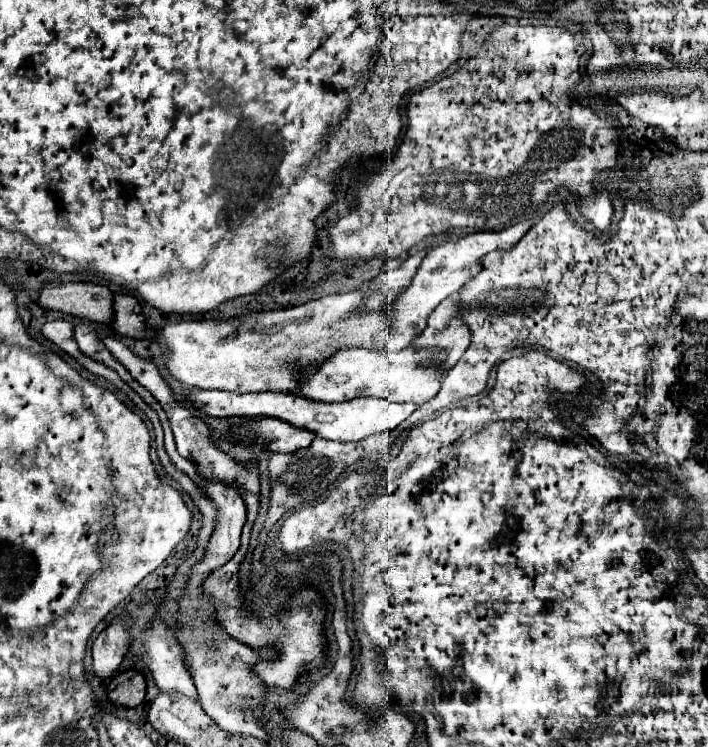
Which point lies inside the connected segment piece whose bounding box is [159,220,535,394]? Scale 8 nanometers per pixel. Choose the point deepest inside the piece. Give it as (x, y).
(214, 355)

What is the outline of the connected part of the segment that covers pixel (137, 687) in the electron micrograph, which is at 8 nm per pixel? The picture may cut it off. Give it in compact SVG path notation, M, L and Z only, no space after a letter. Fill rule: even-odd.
M135 670L117 674L107 688L107 698L119 708L137 708L145 698L145 678Z

